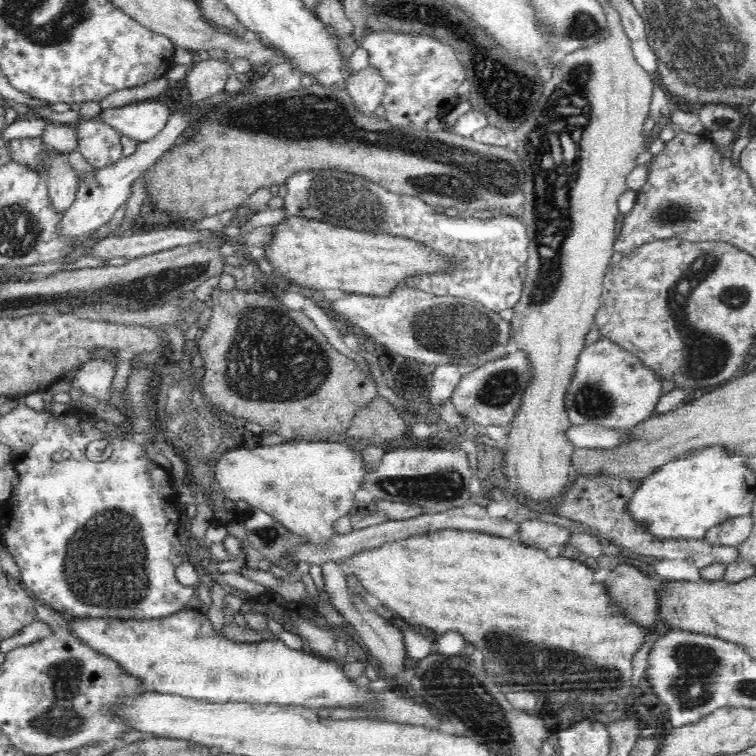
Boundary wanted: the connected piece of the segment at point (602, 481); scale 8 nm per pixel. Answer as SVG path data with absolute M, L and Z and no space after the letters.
M574 473L573 477L560 496L548 504L547 512L557 514L560 517L580 522L583 527L593 531L604 538L618 552L624 554L642 554L642 556L654 556L656 560L684 560L696 568L704 568L710 564L722 563L728 566L737 559L737 548L731 546L714 546L702 539L663 539L652 535L648 531L648 525L636 519L630 511L628 504L636 494L636 488L642 486L641 478L612 476L608 473Z

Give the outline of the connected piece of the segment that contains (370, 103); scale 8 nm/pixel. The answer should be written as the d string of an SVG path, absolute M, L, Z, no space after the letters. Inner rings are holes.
M369 66L354 72L350 78L347 91L360 115L372 117L380 106L384 83L379 72Z

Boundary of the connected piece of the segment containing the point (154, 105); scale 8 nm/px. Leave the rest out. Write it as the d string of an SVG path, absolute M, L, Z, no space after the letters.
M153 100L102 110L98 120L139 143L154 139L167 126L170 106Z

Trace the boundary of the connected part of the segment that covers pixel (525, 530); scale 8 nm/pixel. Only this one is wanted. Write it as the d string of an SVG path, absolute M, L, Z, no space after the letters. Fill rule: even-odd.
M540 519L527 520L520 523L520 541L529 547L544 549L550 546L563 546L572 538L568 527L556 523L546 523Z

